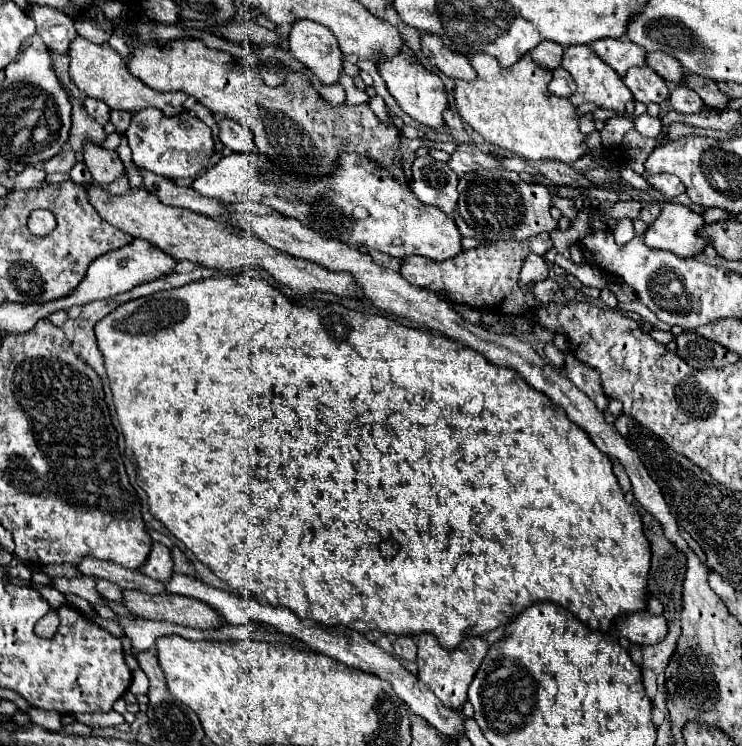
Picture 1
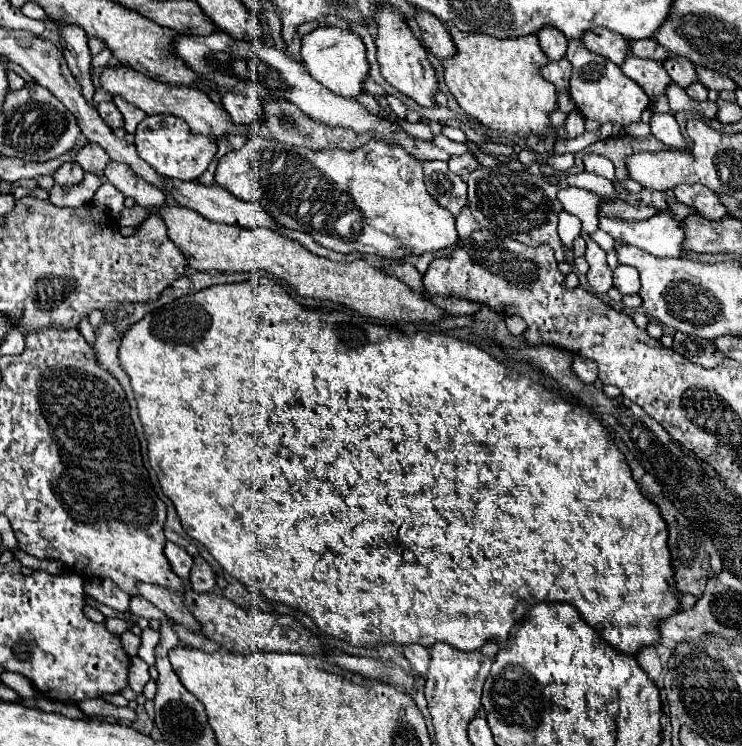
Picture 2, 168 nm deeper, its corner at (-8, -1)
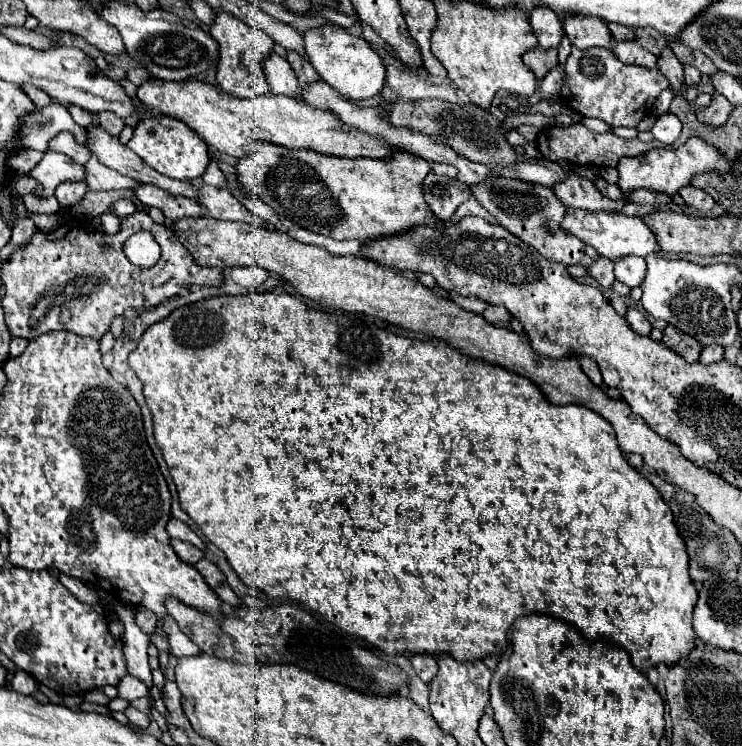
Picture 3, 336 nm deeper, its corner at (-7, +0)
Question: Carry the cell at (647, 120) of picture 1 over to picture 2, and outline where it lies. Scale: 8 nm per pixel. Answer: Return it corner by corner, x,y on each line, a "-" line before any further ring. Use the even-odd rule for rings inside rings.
655,113
651,117
651,133
661,141
665,143
667,147
673,147
673,149
683,149
687,145
685,137
681,135
681,129
679,129
679,123
675,121
673,113

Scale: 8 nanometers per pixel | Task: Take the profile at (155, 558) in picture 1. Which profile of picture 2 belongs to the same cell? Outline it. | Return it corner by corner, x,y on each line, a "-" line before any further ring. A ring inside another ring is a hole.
167,541
167,545
165,545
165,555
167,555
173,571
175,571
181,579
187,581
187,579
189,579
189,571
191,571
191,567
193,567
193,557
191,557
183,547
179,547
179,545
171,543
171,541

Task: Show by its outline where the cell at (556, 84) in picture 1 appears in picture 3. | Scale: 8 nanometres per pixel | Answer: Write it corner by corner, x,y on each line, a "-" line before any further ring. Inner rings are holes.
534,48
530,52
524,54
524,64
536,74
536,92
539,91
541,86
542,76
546,76
554,66
558,66
558,50
552,48
552,50
544,50
544,48

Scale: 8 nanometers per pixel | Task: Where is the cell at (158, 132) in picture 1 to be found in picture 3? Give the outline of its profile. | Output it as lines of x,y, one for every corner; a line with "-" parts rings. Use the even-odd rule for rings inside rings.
164,114
152,116
148,120
140,120
134,128
134,136
128,142
128,148
134,154
138,154
150,168
176,180
200,178
206,172
206,166
210,162
208,146
204,144
204,140
194,130
190,130
184,122

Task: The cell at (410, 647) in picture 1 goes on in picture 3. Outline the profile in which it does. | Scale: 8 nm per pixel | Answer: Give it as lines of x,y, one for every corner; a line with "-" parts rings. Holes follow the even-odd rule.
412,654
412,656
410,656
410,662
412,662
416,674
418,674
426,684
428,684
428,682
434,678
434,674
438,672
438,664
436,664
436,658
434,658
434,656
428,656
428,654

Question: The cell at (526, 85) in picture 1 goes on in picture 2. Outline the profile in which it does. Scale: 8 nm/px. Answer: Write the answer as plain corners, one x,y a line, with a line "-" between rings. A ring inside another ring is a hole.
447,23
449,35
455,43
455,55
443,61
443,73
445,73
445,85
455,95
457,103
463,107
465,113
471,117
477,117
483,125
495,129
495,131
509,131
517,137
527,137
529,133
545,135
545,129
551,127
549,113
557,109
557,89
545,81
539,73
539,67
549,61
545,53
539,47
539,41
535,35
525,37
509,37
509,39
497,39
485,33
463,33
453,23

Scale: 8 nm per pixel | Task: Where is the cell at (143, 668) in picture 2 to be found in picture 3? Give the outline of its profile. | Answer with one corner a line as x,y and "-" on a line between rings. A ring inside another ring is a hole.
130,674
124,677
124,680
118,684
118,696
120,698
126,698
130,702
146,697
148,694
148,688
144,682
140,682
138,678
134,678

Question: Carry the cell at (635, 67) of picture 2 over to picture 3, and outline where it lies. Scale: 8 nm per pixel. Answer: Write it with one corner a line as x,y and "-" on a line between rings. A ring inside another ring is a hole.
618,42
614,46
614,54
620,58
624,64
636,64
654,70
658,64
658,58
652,56
646,48
642,48
638,42

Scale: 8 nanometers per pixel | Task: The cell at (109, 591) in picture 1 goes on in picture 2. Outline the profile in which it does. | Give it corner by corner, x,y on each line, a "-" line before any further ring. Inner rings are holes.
133,597
131,599
131,613
135,615
135,617
145,617
145,619
157,619
157,621
163,621
163,623
167,623
167,625
173,625
171,623
171,619
163,613
163,611
159,611
153,603
149,603
147,599
143,599
143,597

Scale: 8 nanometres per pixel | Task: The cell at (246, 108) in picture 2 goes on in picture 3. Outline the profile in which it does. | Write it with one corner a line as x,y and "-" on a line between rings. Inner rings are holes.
216,12
216,18
210,24
210,34
220,44
220,64
218,64
216,82
222,88
222,92
236,96
240,100
260,96
260,88
268,88
268,84
264,82
262,60
272,52
274,42
264,32
256,28
248,28
244,20
236,20
236,16
228,16
228,12
-
254,66
256,72
250,72
248,68

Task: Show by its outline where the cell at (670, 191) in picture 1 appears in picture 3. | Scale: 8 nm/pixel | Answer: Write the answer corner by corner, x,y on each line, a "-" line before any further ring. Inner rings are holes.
684,186
684,188
680,188
678,194
686,202
686,206
690,206
692,210
698,210
698,212
710,212
716,206
716,202
712,200
712,196
708,192
694,188
694,186

